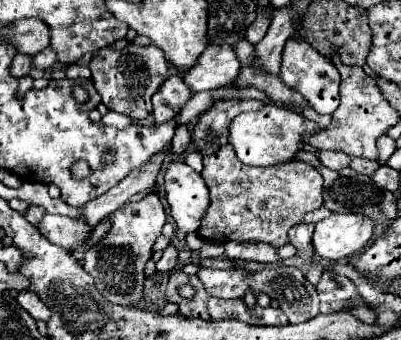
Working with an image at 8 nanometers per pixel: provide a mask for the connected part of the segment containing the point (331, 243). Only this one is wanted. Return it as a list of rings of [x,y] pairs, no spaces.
[[[330,214],[314,230],[314,250],[326,260],[342,260],[360,252],[372,238],[374,222],[360,214]]]

